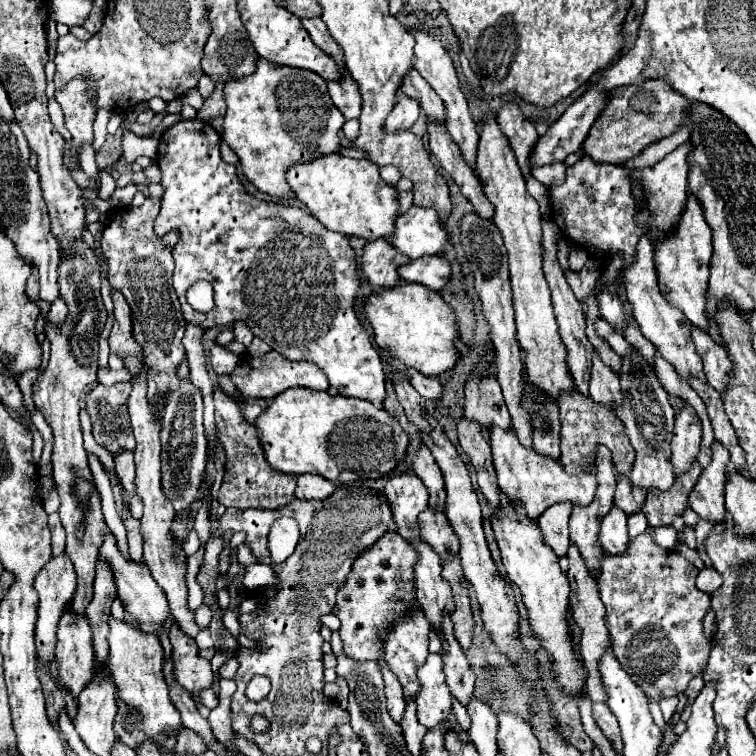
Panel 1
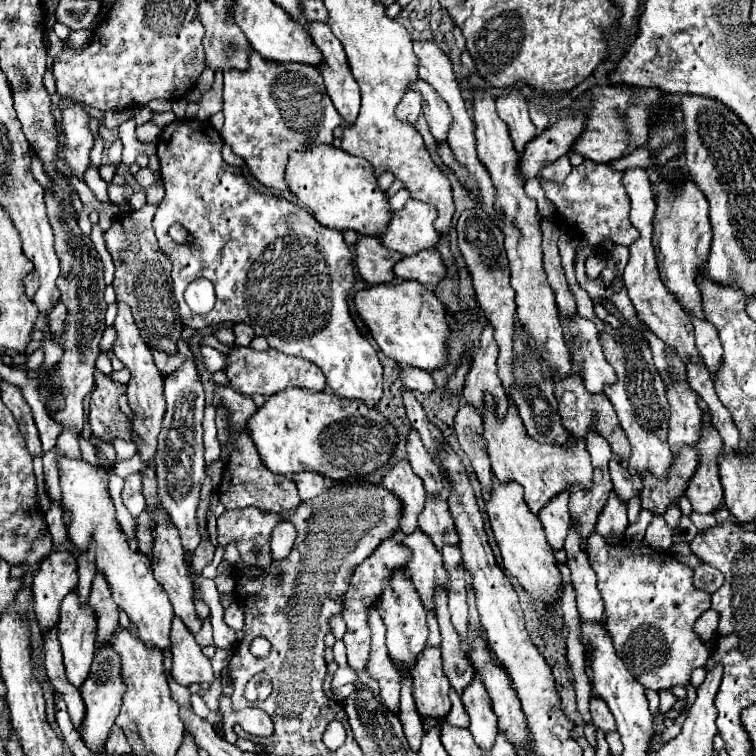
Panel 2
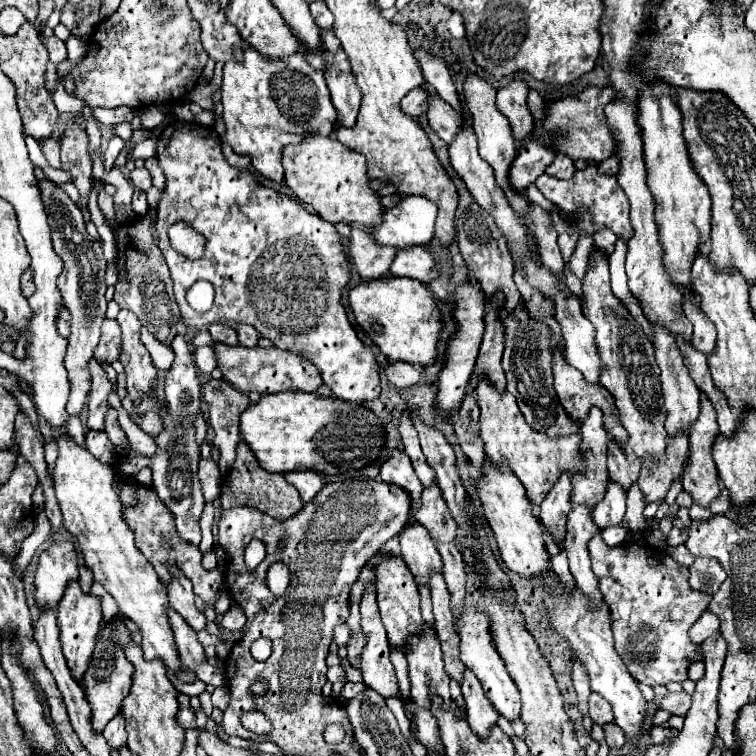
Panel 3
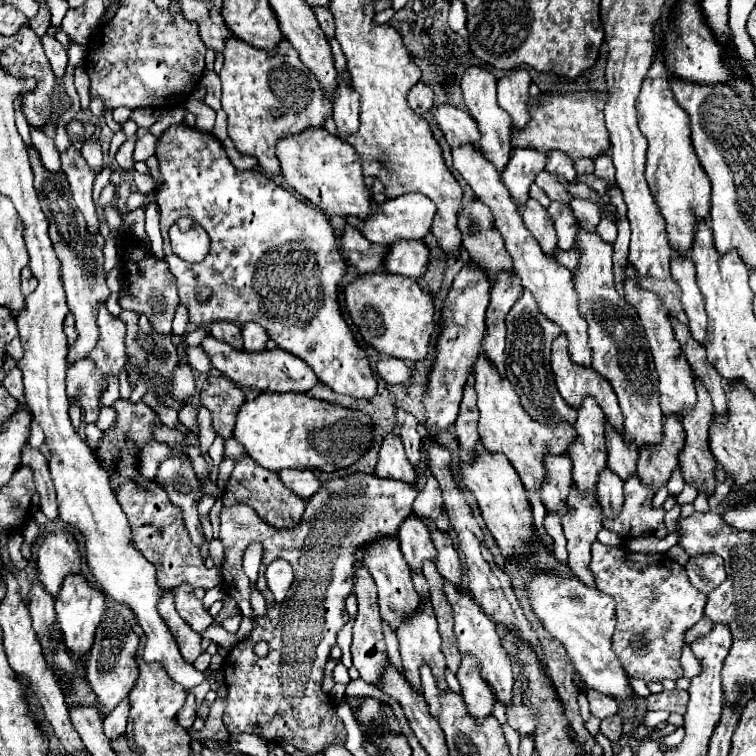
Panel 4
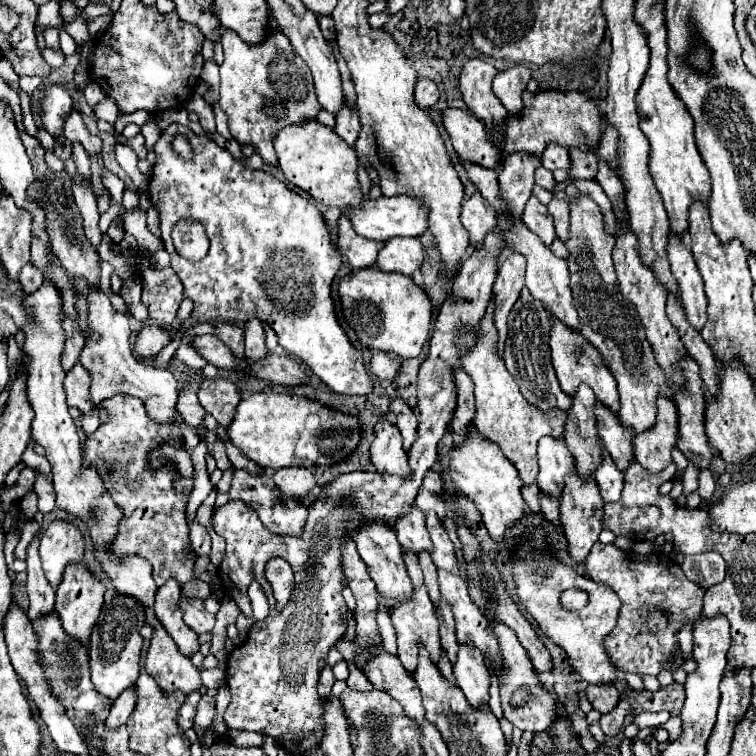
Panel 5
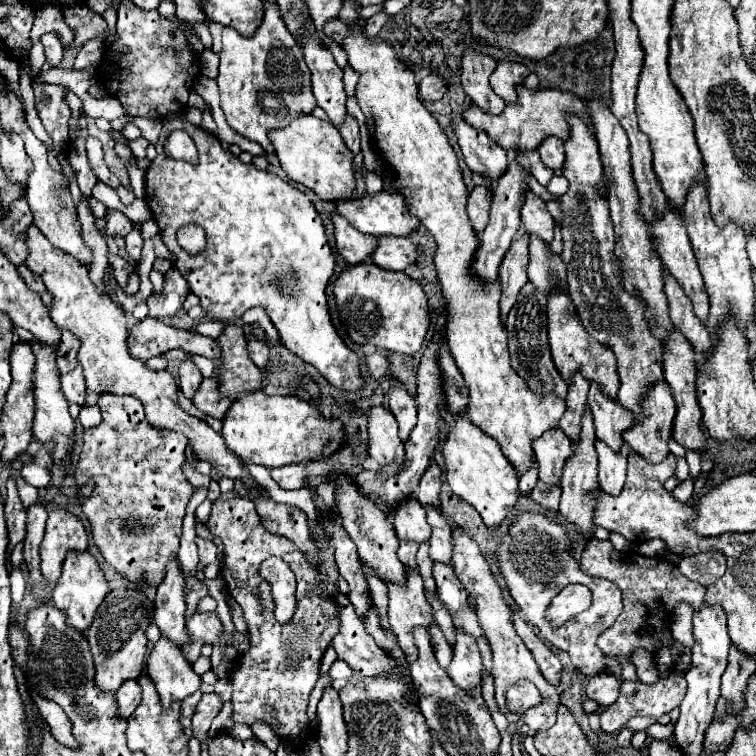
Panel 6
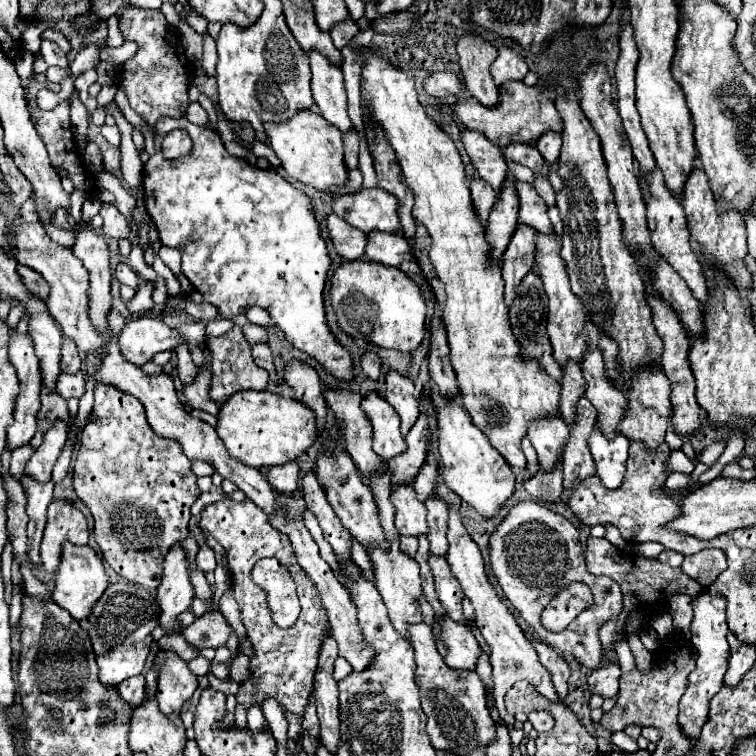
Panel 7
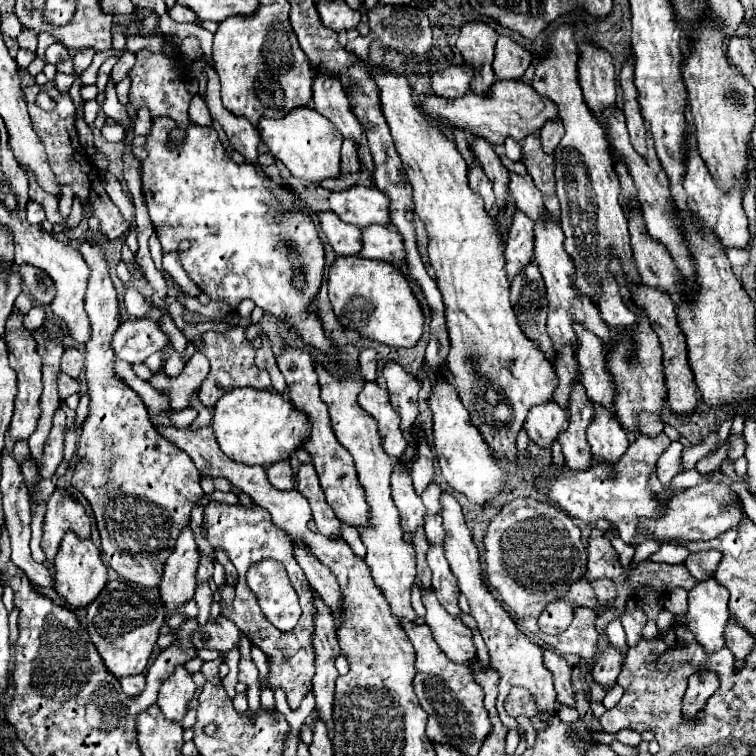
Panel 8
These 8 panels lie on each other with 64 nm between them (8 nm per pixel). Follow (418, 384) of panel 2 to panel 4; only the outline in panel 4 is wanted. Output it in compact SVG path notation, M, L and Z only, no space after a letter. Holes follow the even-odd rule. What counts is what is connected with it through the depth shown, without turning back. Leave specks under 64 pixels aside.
M380 356L378 364L376 364L376 372L382 380L386 380L388 384L400 384L406 382L412 374L410 366L400 360L400 358L392 358L392 356Z

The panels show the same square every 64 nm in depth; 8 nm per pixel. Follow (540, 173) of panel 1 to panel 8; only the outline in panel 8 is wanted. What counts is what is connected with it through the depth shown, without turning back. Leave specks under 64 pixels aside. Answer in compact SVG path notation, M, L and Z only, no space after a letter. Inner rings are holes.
M560 118L550 120L548 124L544 124L544 128L540 128L540 140L544 146L544 152L552 154L560 142L560 138L564 136L564 124Z

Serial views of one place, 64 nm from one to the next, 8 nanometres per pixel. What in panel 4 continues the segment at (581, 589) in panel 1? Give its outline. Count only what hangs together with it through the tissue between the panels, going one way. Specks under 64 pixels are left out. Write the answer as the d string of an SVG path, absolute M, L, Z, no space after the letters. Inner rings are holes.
M572 484L568 494L568 512L562 516L562 526L568 540L568 564L574 576L584 584L594 586L594 576L588 568L590 546L602 530L602 508L596 494L584 496L584 492L576 492L576 484Z

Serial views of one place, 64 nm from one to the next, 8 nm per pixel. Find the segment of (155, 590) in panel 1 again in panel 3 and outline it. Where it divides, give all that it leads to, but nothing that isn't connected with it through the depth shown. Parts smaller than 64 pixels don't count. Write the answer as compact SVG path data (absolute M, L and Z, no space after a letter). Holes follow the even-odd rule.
M62 432L54 438L58 446L58 458L54 464L54 484L56 498L64 516L64 526L70 534L78 538L78 544L84 554L84 562L94 574L94 580L100 582L108 594L114 596L120 612L138 624L142 634L142 650L146 660L162 660L176 680L184 684L196 682L196 676L186 668L180 668L180 656L176 652L176 642L168 624L166 606L166 586L158 580L156 570L148 560L138 552L134 544L134 532L122 516L122 502L114 492L114 470L108 464L96 460L86 448L78 446L68 432Z

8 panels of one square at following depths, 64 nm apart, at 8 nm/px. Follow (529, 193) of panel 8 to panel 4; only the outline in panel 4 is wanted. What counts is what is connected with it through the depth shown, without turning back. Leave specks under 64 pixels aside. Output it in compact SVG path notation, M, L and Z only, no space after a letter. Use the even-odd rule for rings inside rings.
M530 198L524 204L524 224L528 226L528 230L532 232L532 236L540 242L540 246L544 248L546 254L552 254L556 248L556 232L554 232L554 224L552 218L548 214L548 210L534 198Z

